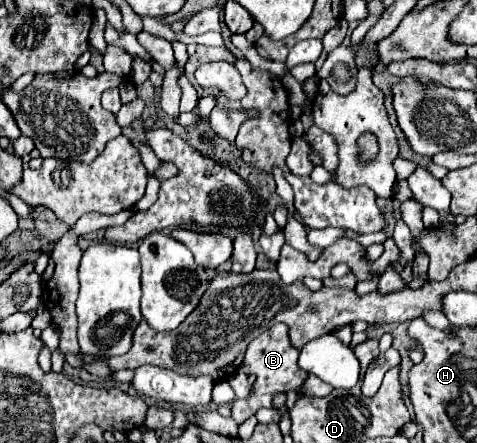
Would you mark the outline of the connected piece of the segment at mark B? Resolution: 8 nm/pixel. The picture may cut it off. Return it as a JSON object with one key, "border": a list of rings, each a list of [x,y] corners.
{"border":[[[275,324],[273,328],[269,328],[267,332],[263,332],[259,338],[255,338],[249,346],[247,346],[247,354],[243,360],[241,370],[247,374],[255,374],[257,380],[253,382],[251,388],[251,396],[243,398],[243,400],[233,400],[231,406],[231,418],[237,424],[243,424],[249,416],[253,416],[259,408],[273,408],[273,398],[277,394],[287,394],[291,390],[299,390],[303,386],[303,382],[307,380],[309,372],[303,372],[297,364],[299,358],[299,350],[293,348],[289,334],[287,334],[287,326],[285,324]]]}

